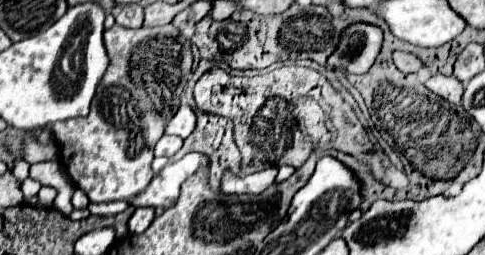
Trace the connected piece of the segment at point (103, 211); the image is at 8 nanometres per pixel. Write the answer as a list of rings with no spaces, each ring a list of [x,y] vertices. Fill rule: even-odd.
[[[105,202],[105,204],[89,204],[87,210],[95,216],[115,216],[119,212],[123,212],[129,204],[127,202]]]

